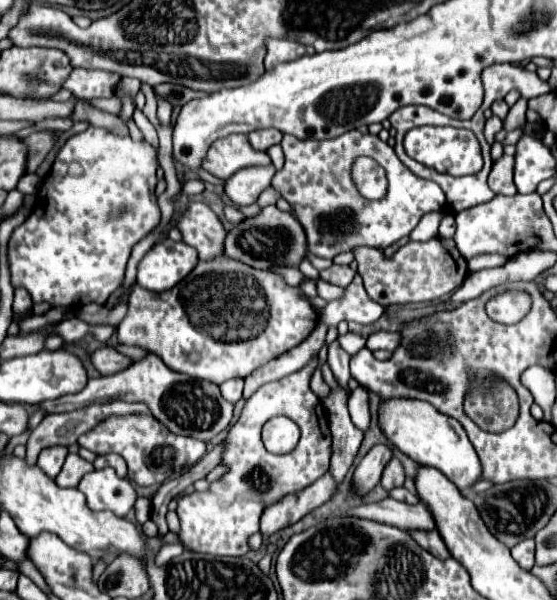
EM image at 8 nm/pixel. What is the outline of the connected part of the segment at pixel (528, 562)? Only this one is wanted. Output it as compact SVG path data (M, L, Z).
M534 539L520 541L518 545L512 547L512 557L518 561L518 565L526 571L534 567Z

